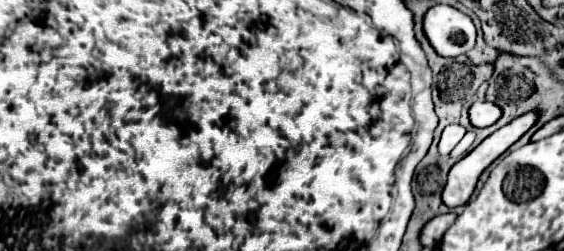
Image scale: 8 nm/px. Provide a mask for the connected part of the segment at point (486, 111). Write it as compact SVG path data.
M477 101L469 109L469 121L473 127L489 127L501 117L501 109L489 101Z

